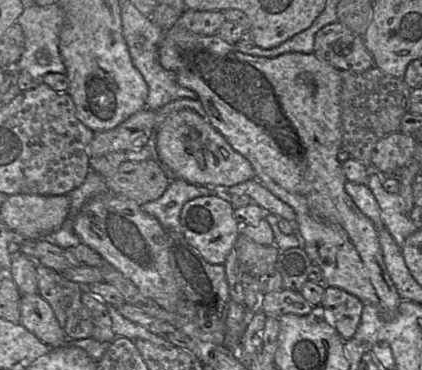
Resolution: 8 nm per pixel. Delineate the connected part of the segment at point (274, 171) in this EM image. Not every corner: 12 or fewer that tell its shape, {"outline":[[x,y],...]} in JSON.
{"outline":[[177,24],[161,66],[294,209],[327,286],[392,320],[346,192],[340,70]]}

